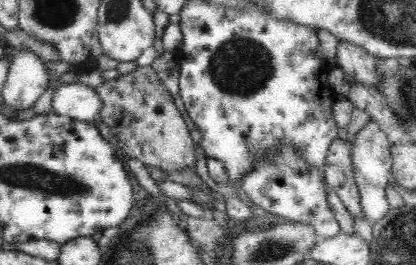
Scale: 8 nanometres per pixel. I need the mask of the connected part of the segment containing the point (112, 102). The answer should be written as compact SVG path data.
M138 66L127 74L103 82L94 90L103 101L100 117L119 139L127 159L137 159L147 167L159 167L169 173L180 173L187 167L196 172L196 149L190 136L190 123L179 101L171 96L151 66Z

